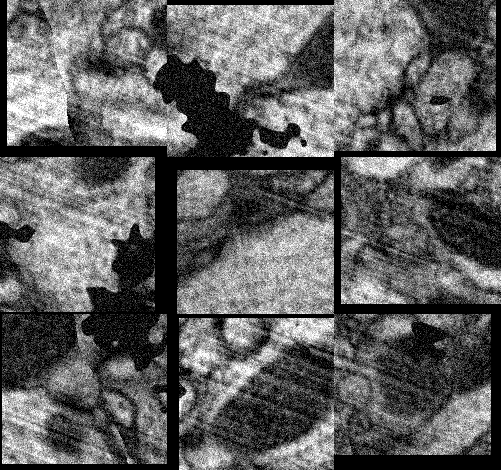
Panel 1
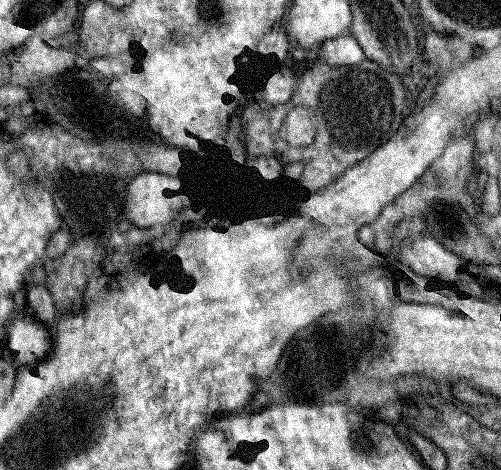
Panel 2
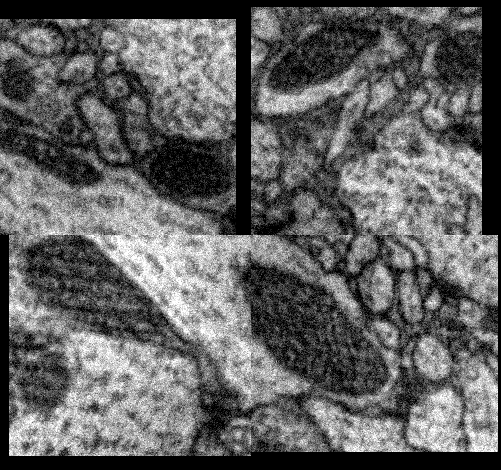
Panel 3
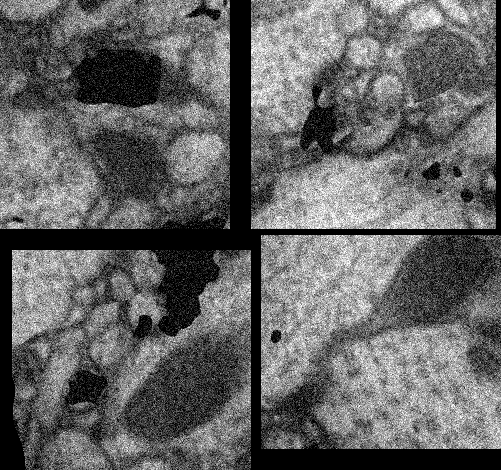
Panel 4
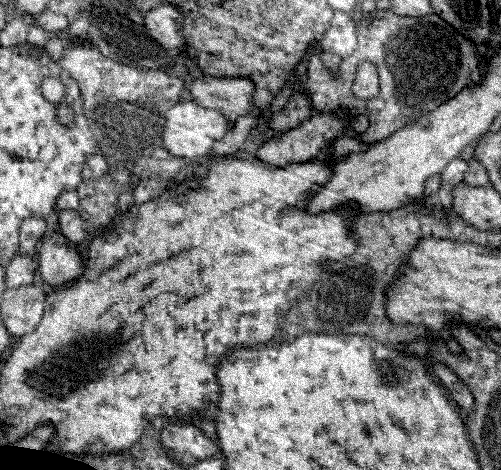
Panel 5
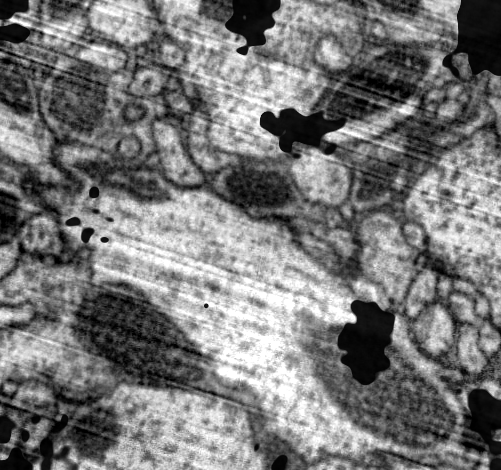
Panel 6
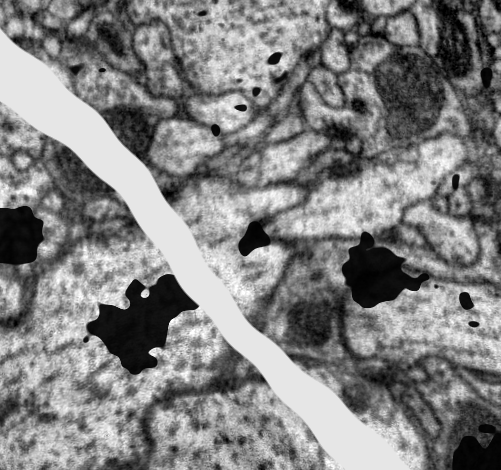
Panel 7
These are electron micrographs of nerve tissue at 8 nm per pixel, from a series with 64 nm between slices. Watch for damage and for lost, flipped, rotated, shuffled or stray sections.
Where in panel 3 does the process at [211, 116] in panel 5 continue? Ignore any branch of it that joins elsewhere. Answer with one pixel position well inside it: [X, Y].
[255, 148]

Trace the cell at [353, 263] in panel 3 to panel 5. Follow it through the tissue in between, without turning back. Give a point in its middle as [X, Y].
[71, 224]

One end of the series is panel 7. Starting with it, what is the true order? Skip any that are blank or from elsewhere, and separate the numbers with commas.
7, 5, 2, 4, 1, 6, 3

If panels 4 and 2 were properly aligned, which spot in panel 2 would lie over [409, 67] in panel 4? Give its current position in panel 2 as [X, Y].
[325, 102]

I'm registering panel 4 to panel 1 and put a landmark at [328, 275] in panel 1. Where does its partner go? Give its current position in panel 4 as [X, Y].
[379, 209]

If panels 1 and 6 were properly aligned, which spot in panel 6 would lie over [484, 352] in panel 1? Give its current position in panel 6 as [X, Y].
[7, 71]

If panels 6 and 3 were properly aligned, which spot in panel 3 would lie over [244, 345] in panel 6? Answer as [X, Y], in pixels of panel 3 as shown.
[197, 296]

